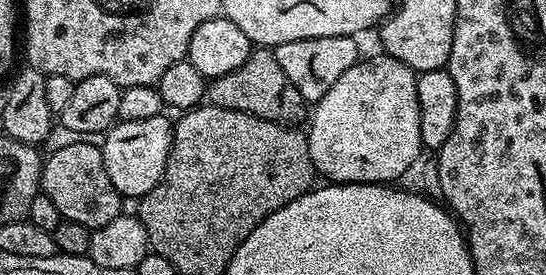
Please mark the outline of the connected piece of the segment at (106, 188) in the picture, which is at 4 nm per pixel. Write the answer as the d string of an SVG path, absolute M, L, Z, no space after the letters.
M85 138L74 141L74 144L65 144L44 157L40 191L55 202L62 220L79 222L79 226L94 230L107 226L121 215L122 195L115 190L111 178L107 178L107 166L100 147Z

